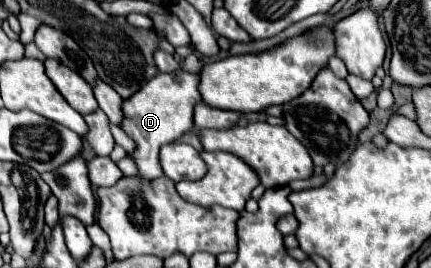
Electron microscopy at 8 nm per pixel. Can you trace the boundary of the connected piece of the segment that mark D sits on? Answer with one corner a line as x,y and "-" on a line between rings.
157,73
151,81
147,81
135,95
123,101
123,123
121,129
135,141
135,151
129,155
139,175
145,179
157,179
163,175
159,167
159,149
165,143
173,143
193,129
193,107
201,101
197,91
197,75
193,73

